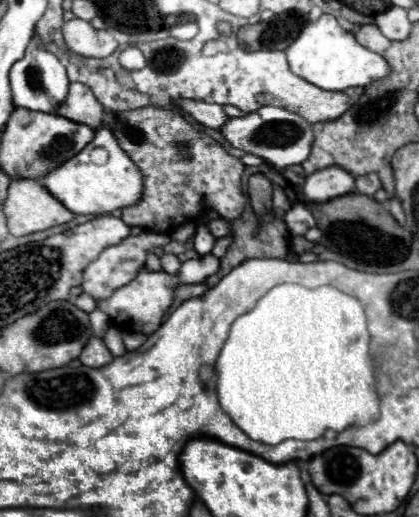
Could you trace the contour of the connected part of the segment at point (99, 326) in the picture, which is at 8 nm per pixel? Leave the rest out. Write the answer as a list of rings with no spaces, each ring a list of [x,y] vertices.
[[[99,308],[97,310],[93,310],[91,314],[89,314],[89,318],[91,318],[91,326],[93,326],[93,332],[95,334],[105,334],[107,332],[107,328],[111,326],[111,322],[109,322],[109,316],[105,314],[105,312],[101,312]]]

